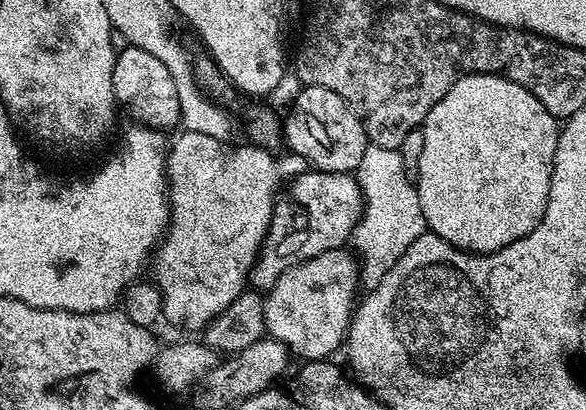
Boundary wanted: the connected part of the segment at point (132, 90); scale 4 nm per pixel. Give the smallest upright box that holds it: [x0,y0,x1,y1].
[113,46,181,133]

